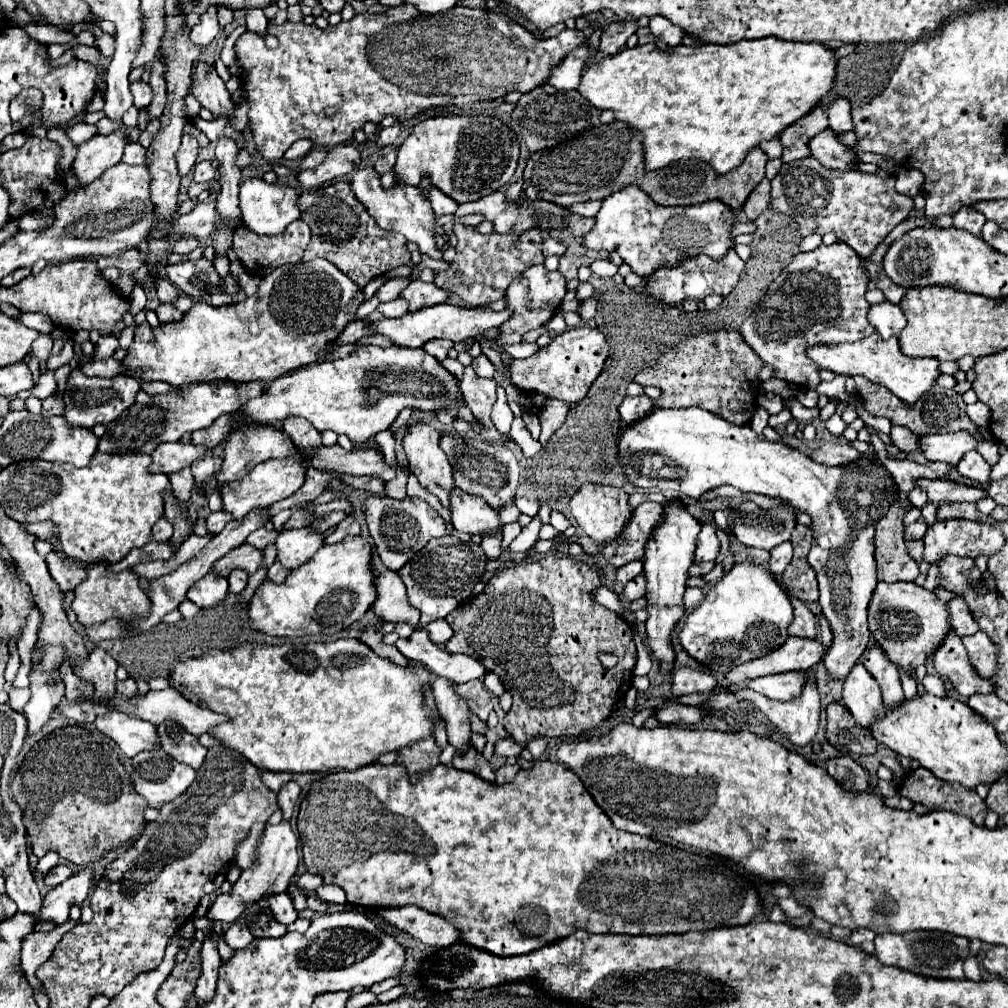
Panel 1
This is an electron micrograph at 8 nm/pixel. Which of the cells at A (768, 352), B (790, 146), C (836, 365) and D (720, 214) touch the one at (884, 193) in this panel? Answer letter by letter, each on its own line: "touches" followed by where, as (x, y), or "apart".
A: touches (852, 248)
B: touches (796, 159)
C: apart
D: apart

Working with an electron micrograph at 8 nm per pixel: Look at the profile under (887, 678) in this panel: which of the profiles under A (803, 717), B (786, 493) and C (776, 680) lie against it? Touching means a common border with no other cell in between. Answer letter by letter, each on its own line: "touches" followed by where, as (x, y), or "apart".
A: apart
B: touches (865, 650)
C: apart

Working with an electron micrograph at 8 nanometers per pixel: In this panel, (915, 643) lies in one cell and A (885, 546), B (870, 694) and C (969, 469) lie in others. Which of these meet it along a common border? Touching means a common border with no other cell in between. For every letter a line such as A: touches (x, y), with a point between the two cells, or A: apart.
A: touches (896, 582)
B: apart
C: apart

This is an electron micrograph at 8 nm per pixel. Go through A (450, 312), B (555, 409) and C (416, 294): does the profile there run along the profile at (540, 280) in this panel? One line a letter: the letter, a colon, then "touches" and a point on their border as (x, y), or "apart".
A: touches (509, 318)
B: apart
C: apart

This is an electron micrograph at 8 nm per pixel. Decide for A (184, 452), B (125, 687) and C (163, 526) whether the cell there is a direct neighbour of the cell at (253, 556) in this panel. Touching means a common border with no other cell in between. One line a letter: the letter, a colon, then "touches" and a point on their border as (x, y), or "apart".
A: apart
B: apart
C: apart

